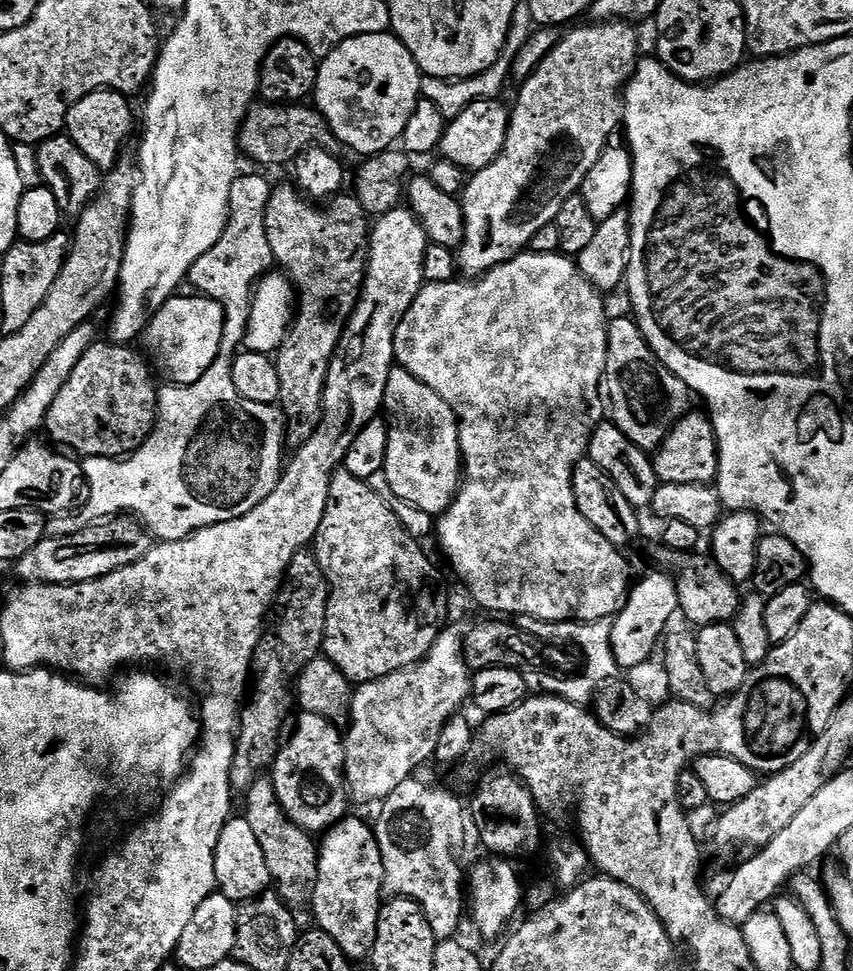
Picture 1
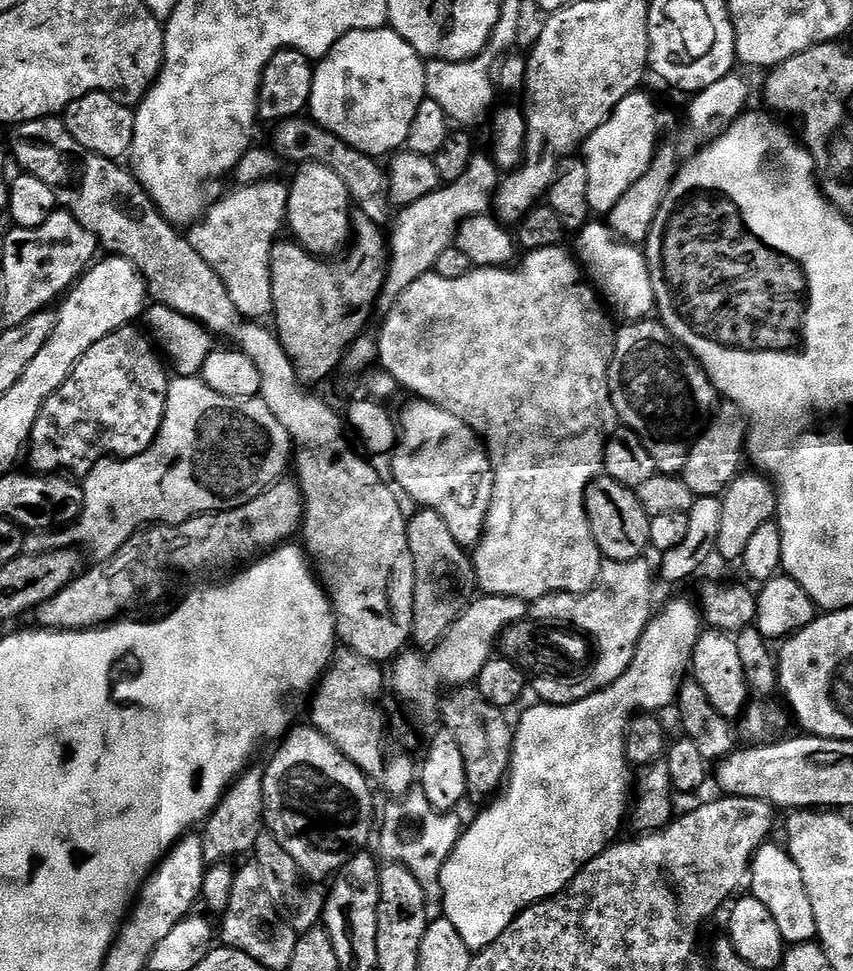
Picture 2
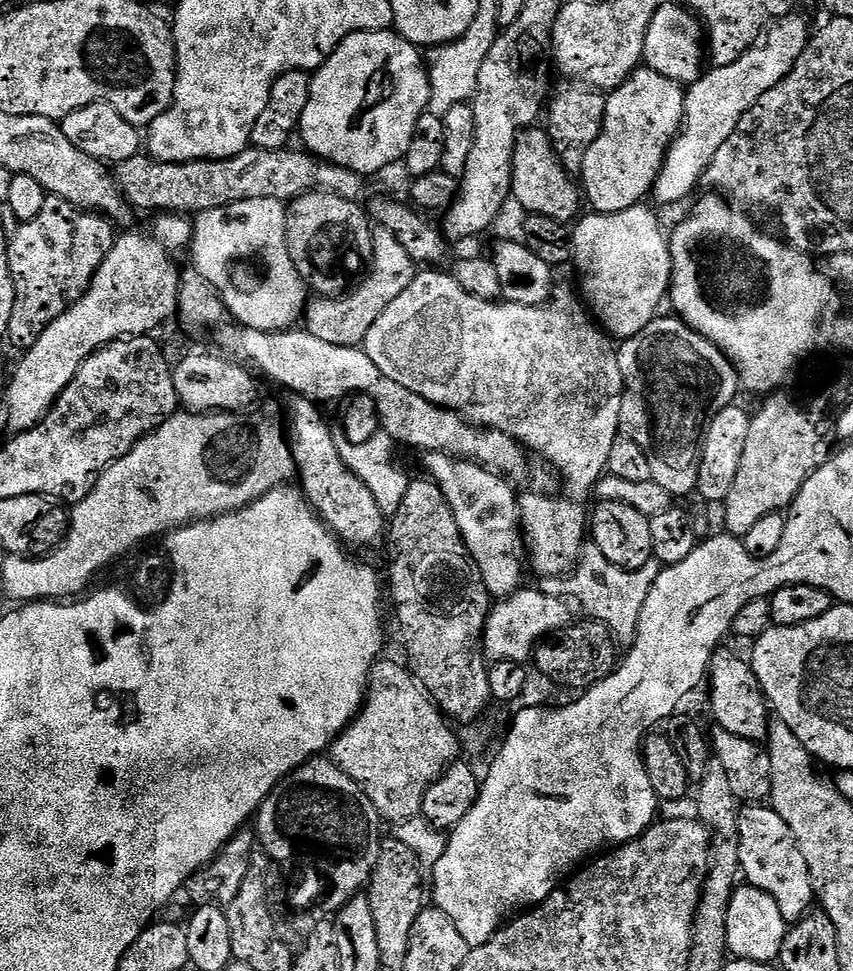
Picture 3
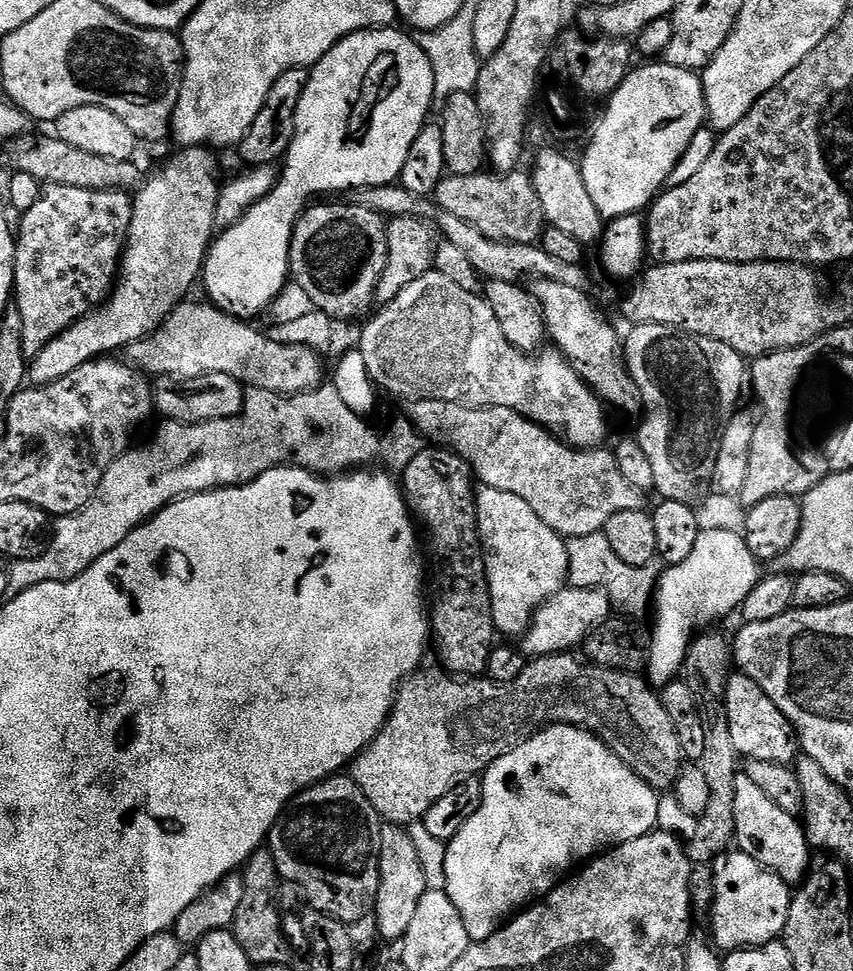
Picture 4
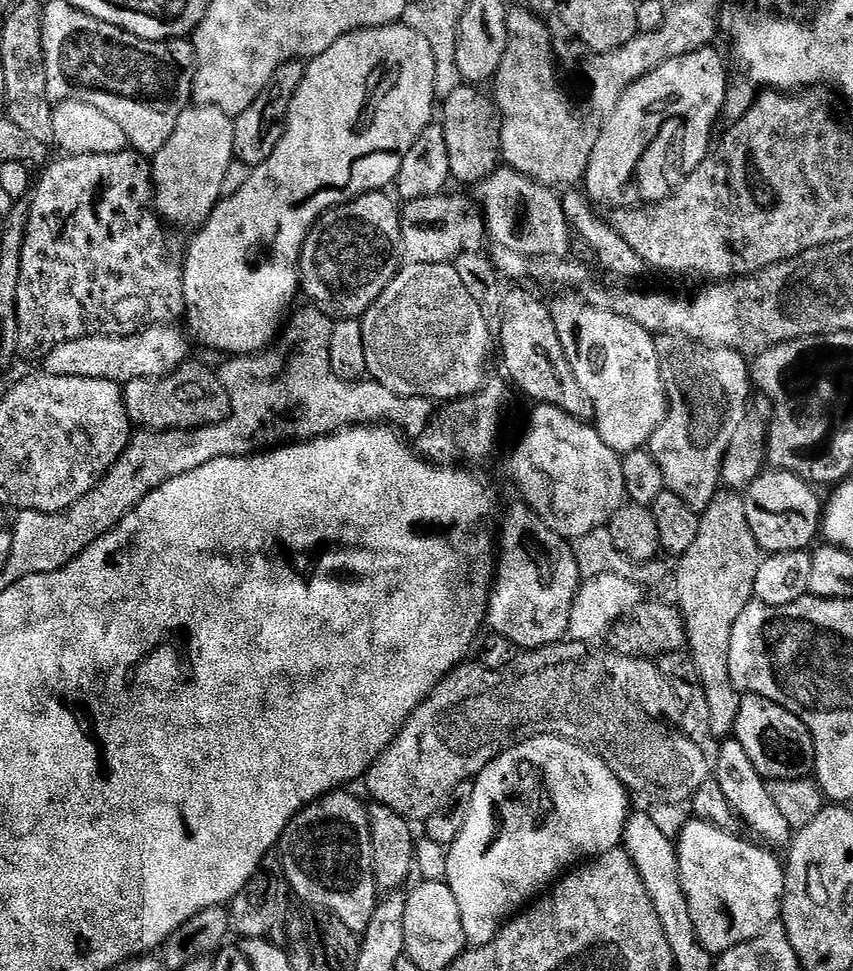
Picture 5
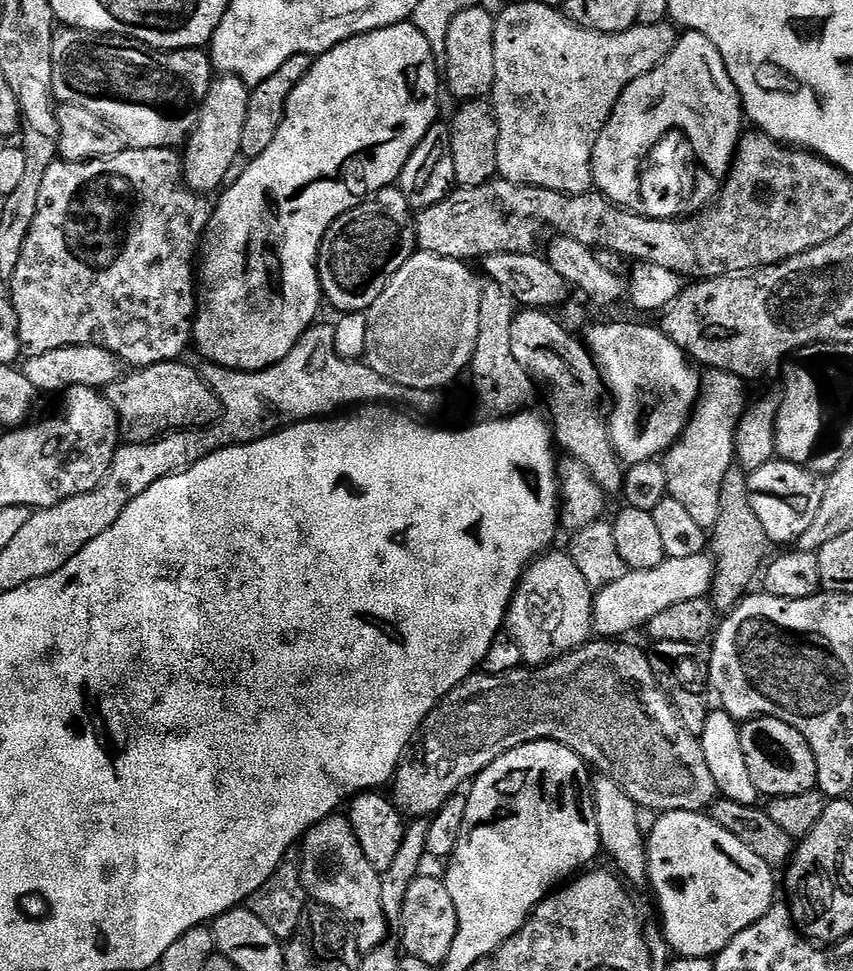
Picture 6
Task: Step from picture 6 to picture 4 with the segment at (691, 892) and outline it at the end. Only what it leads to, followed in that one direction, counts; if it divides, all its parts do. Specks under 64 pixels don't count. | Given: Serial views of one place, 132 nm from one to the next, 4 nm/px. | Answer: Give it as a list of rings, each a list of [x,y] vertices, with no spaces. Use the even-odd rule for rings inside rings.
[[[729,850],[717,856],[712,870],[712,891],[711,939],[717,949],[729,953],[745,948],[761,948],[763,944],[771,944],[783,937],[793,889],[778,878],[778,874],[754,862],[750,854]]]

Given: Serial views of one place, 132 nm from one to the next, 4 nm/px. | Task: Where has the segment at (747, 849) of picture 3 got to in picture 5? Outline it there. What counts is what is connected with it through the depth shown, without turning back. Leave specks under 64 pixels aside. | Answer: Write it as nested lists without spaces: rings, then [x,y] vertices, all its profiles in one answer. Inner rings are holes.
[[[728,738],[719,746],[721,748],[716,756],[716,764],[714,760],[714,779],[718,782],[718,786],[722,786],[722,794],[726,802],[730,802],[743,827],[745,824],[757,836],[753,836],[757,841],[763,842],[772,850],[787,849],[792,843],[794,830],[774,806],[774,800],[770,798],[764,777],[756,773],[756,767],[750,762],[750,758],[746,758],[746,750],[742,750],[737,740]]]

